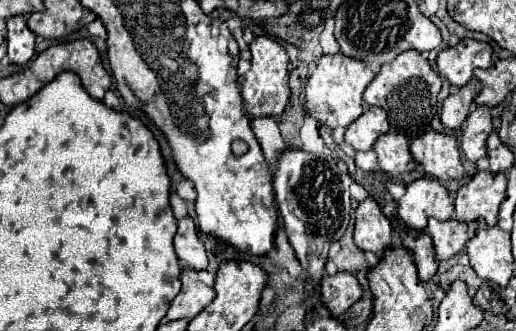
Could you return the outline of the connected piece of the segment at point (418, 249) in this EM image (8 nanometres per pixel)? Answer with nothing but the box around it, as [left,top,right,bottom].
[401,231,437,281]

